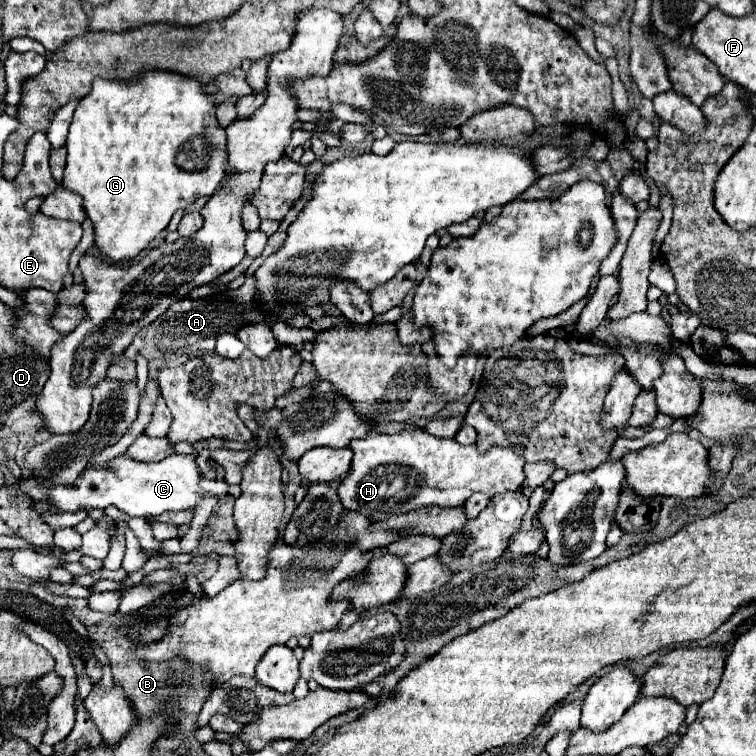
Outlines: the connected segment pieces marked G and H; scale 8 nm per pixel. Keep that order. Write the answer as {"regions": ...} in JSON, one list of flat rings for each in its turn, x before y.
{"regions":[[[145,72,145,76,137,78,135,82,119,82,119,80,105,80,105,78,97,78,93,80,93,88,91,92,79,100,71,126,69,126,69,134,67,134,67,166,65,166,65,174,63,174,63,186,69,192,75,192,83,198,83,208,87,218,93,222,93,230,95,230,95,246,99,248,99,252,103,256,109,256,115,262,123,262,123,260,131,260,135,258,151,240,155,240,169,224,169,220,173,218,175,210,185,210,189,208,197,198,201,196,211,196,223,178,227,178,227,158,225,158,225,130,217,126,217,106,213,104,213,100,209,98,209,94,205,94,205,84,197,82,197,80,189,80,187,76,179,76,173,72]],[[409,428,393,436,371,430,365,438,353,440,349,448,353,452,353,462,351,462,351,472,339,484,339,498,345,510,361,512,361,516,373,522,383,522,393,514,405,514,423,506,457,508,457,506,463,506,465,500,475,492,483,492,487,496,503,494,509,490,515,492,523,486,523,480,525,480,525,472,523,472,525,462,521,460,521,452,517,452,515,448,493,446,483,456,477,452,475,444,461,446,453,438,435,438,421,428]]]}

